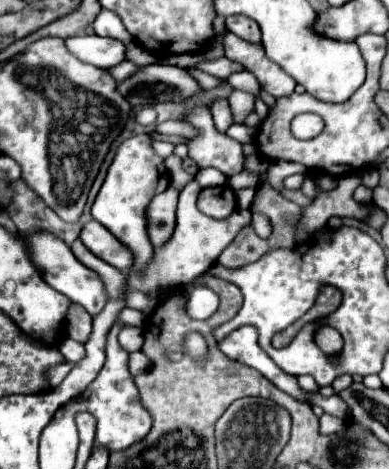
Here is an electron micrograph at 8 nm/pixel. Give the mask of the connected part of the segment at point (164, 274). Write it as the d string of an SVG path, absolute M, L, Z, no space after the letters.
M190 181L182 189L178 211L176 211L176 227L174 227L170 241L166 241L166 245L162 245L162 249L154 249L150 263L142 271L130 271L126 275L128 289L140 291L140 293L158 293L158 291L168 293L168 291L174 291L174 289L194 281L194 277L202 275L206 269L210 269L216 263L218 255L232 243L232 239L238 235L238 231L250 223L248 209L242 213L234 211L232 217L222 219L222 221L200 213L196 207L196 197L200 191L202 191L202 187L196 181Z

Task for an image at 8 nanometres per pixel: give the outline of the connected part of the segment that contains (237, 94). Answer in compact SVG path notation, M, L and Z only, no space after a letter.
M234 89L230 95L230 107L234 113L234 123L244 123L246 115L254 109L254 95Z

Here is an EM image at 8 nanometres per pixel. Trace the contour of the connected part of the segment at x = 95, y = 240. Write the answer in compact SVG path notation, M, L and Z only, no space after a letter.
M90 221L84 225L82 233L80 233L82 243L100 259L104 259L106 263L110 263L116 269L130 269L134 255L132 251L120 243L104 225L100 225L98 221Z

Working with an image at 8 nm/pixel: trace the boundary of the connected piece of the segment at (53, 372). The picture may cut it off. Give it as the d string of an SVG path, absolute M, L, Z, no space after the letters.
M62 363L62 365L50 367L50 369L46 371L46 375L48 375L48 383L50 383L52 387L60 385L60 383L62 383L62 379L70 373L70 369L72 369L72 367L74 367L74 363Z

